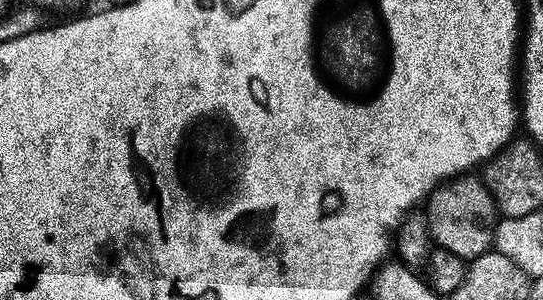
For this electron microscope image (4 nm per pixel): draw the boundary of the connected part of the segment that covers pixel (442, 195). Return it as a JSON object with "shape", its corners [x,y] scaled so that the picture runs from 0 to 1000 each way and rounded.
{"shape":[[[858,580],[814,613],[788,657],[779,693],[799,817],[831,833],[831,847],[845,847],[845,860],[860,873],[882,860],[910,823],[910,773],[919,737],[912,660],[897,633],[891,597],[878,590],[877,600],[875,590]]]}

